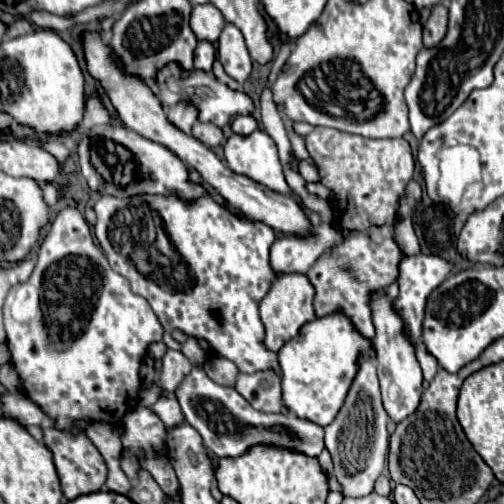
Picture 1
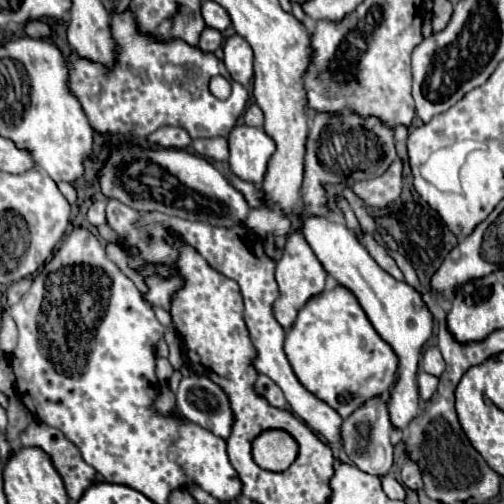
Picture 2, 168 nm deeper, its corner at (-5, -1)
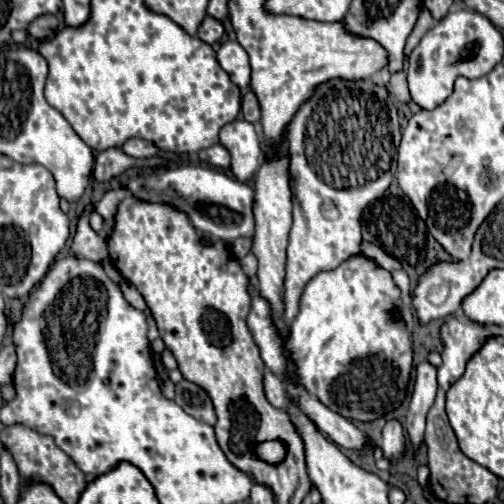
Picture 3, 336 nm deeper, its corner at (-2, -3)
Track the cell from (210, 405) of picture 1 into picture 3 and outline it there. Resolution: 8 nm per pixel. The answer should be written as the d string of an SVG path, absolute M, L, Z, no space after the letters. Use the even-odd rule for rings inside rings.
M182 380L176 384L176 398L174 402L188 412L190 416L194 416L196 420L202 420L210 426L216 424L216 412L212 406L210 396L206 394L206 390L202 390L198 384Z

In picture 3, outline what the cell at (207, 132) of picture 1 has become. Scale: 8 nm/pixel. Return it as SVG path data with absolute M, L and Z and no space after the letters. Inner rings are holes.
M214 144L206 150L198 152L198 158L210 166L220 166L220 168L228 168L230 166L230 154L222 144Z

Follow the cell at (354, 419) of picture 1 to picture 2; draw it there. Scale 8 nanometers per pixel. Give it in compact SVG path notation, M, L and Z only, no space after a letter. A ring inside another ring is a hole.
M373 398L365 402L363 408L355 410L343 422L341 436L345 442L345 454L359 470L365 470L367 474L373 474L373 476L387 474L393 464L393 446L389 442L389 430L391 430L391 422L389 422L389 412L385 402L381 398Z

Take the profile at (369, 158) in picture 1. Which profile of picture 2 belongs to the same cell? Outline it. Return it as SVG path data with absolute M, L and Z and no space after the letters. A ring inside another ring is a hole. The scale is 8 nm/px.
M397 160L393 162L393 166L389 166L389 170L383 176L373 178L369 182L351 182L351 188L359 198L365 200L365 204L387 206L401 194L403 186L401 176L403 176L403 164Z

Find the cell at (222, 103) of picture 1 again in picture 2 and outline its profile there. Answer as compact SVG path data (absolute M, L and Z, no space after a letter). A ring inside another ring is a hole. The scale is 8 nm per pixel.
M131 10L111 14L111 36L115 40L113 68L81 58L77 52L71 52L65 62L69 70L69 92L79 100L95 132L103 136L131 134L145 138L161 126L181 126L191 140L213 136L227 138L229 130L243 114L249 94L243 84L231 80L223 60L179 38L161 42L153 34L143 34ZM217 74L225 76L233 86L227 100L215 98L207 88L209 78Z

